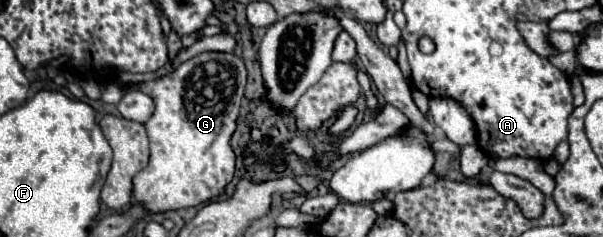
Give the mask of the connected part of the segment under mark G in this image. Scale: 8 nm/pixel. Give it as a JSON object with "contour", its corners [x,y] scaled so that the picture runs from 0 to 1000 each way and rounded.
{"contour":[[[333,224],[313,257],[307,257],[287,308],[231,350],[221,376],[231,376],[254,409],[257,477],[240,519],[247,570],[247,696],[221,747],[221,831],[231,865],[237,865],[247,899],[277,899],[310,873],[327,873],[333,857],[347,857],[363,831],[373,789],[390,747],[390,637],[383,620],[383,578],[393,544],[396,451],[410,367],[410,300],[406,266],[386,224]]]}

